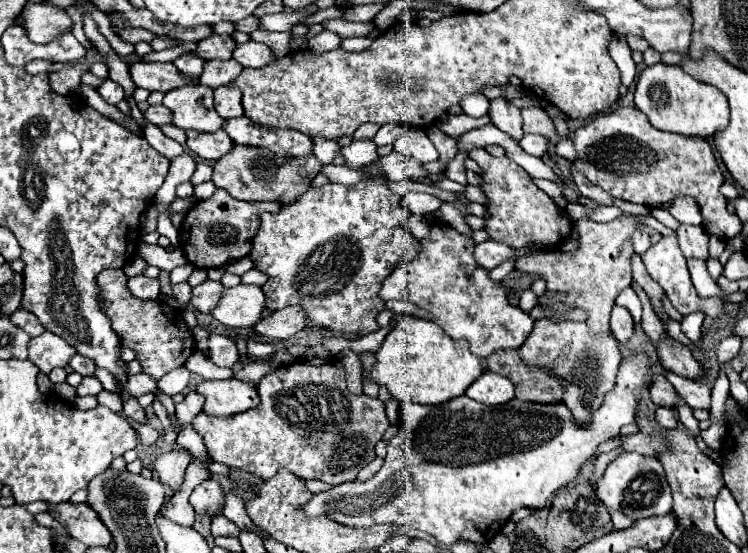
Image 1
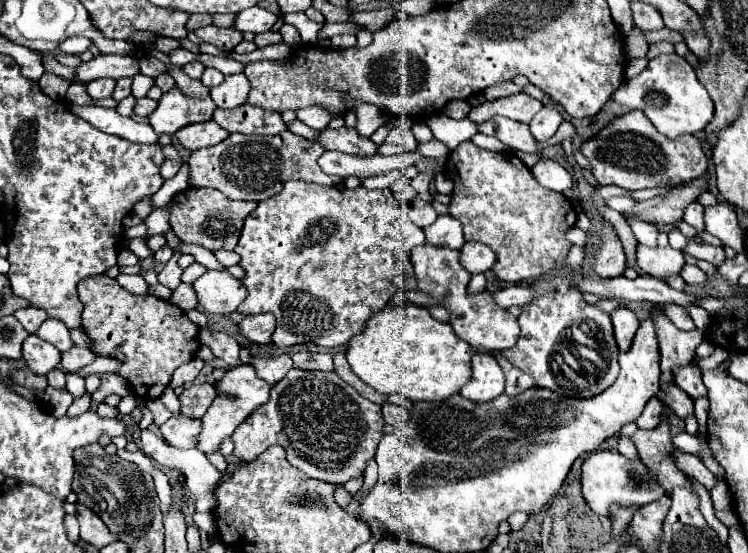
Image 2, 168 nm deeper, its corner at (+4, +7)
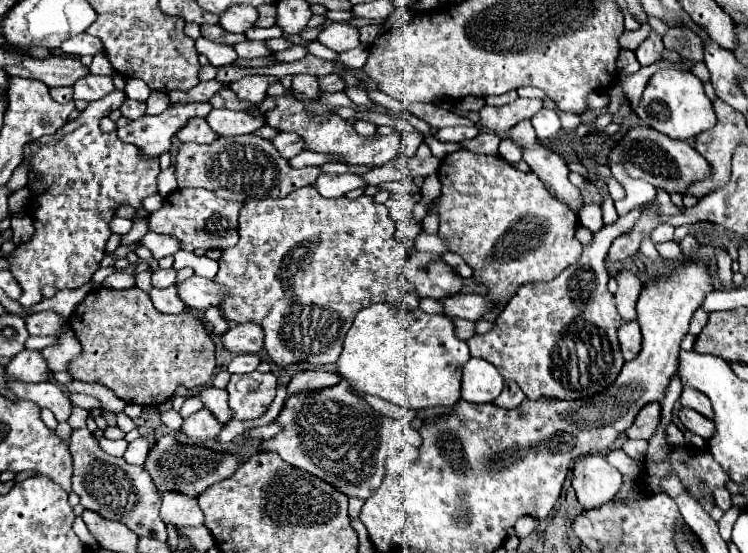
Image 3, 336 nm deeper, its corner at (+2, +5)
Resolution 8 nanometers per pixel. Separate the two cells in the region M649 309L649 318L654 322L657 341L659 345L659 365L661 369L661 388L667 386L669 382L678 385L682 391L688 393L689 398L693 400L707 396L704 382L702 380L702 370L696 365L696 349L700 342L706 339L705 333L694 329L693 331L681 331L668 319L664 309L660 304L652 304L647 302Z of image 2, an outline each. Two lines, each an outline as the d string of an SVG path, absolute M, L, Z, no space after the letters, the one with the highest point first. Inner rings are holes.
M647 302L649 318L654 322L659 345L659 365L661 369L661 388L673 382L676 367L696 363L696 349L706 339L705 333L694 329L681 331L668 319L660 304Z
M687 363L674 369L673 383L678 385L682 391L688 393L689 398L695 400L707 396L702 376L702 370L696 363Z

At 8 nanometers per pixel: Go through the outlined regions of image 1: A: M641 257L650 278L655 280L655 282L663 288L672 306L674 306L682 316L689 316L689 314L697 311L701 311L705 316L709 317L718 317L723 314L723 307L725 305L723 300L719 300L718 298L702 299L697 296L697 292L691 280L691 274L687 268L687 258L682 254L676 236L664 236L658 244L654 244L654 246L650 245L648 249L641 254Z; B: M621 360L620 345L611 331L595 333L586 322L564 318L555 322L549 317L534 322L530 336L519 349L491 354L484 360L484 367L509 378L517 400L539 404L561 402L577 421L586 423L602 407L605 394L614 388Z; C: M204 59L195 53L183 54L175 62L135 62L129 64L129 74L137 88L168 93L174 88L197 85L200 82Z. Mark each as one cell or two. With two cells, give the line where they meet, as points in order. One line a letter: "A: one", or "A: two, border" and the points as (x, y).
A: one
B: two, border (519, 349), (519, 357), (525, 363), (546, 371), (560, 382), (563, 402)
C: two, border (173, 62), (173, 65), (186, 78), (191, 78), (198, 82)

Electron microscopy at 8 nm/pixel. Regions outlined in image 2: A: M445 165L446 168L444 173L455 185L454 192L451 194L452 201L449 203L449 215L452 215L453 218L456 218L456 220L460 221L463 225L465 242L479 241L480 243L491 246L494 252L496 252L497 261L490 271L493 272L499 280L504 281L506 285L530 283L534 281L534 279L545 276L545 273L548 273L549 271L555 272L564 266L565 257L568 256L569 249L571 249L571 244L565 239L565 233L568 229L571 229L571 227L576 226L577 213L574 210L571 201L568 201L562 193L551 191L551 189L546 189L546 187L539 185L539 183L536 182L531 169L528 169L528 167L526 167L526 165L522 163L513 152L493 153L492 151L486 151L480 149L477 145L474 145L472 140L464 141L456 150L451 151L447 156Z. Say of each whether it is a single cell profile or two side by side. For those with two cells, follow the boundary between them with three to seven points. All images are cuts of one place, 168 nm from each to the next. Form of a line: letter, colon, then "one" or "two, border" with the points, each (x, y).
A: one

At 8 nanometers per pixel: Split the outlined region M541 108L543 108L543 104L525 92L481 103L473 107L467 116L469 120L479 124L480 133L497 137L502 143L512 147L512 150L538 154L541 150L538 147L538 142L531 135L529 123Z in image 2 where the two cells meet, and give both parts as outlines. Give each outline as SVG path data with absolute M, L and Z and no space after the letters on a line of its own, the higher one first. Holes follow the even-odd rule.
M525 92L481 103L473 107L467 116L469 120L478 124L495 116L504 116L519 123L529 124L541 108L543 104Z
M495 116L479 124L479 132L497 137L512 150L538 154L541 150L531 135L529 124L519 123L504 116Z

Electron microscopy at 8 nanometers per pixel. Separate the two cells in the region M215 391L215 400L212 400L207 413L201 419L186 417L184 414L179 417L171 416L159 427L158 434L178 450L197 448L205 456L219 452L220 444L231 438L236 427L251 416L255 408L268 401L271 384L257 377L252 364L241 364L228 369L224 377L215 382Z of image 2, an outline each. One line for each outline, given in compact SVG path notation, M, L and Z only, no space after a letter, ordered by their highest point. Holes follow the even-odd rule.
M241 364L228 369L224 377L215 382L215 391L215 400L212 400L207 413L204 413L200 419L202 429L195 446L205 456L219 452L220 444L231 438L236 427L251 416L251 413L255 412L255 408L259 408L259 405L268 401L271 384L257 377L252 364Z
M171 416L161 427L158 434L168 442L169 445L178 450L190 450L195 448L202 423L200 419L182 416Z

